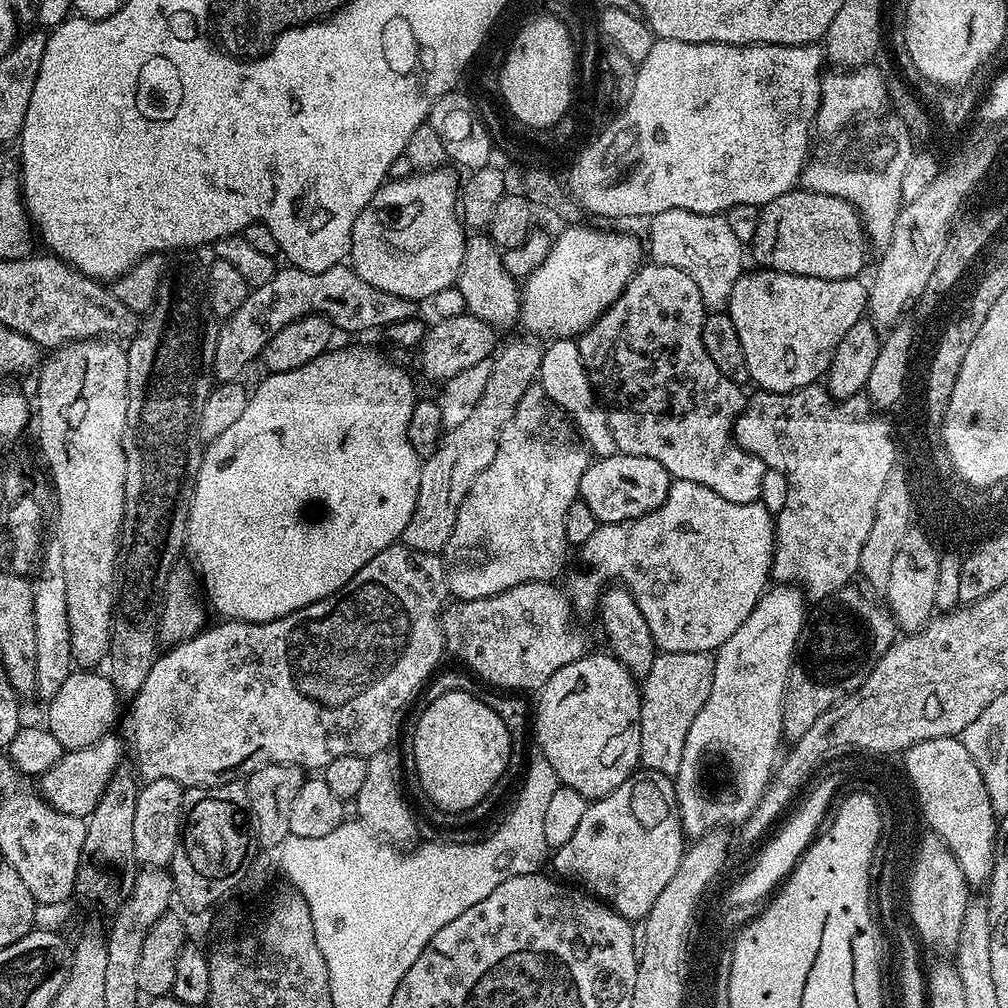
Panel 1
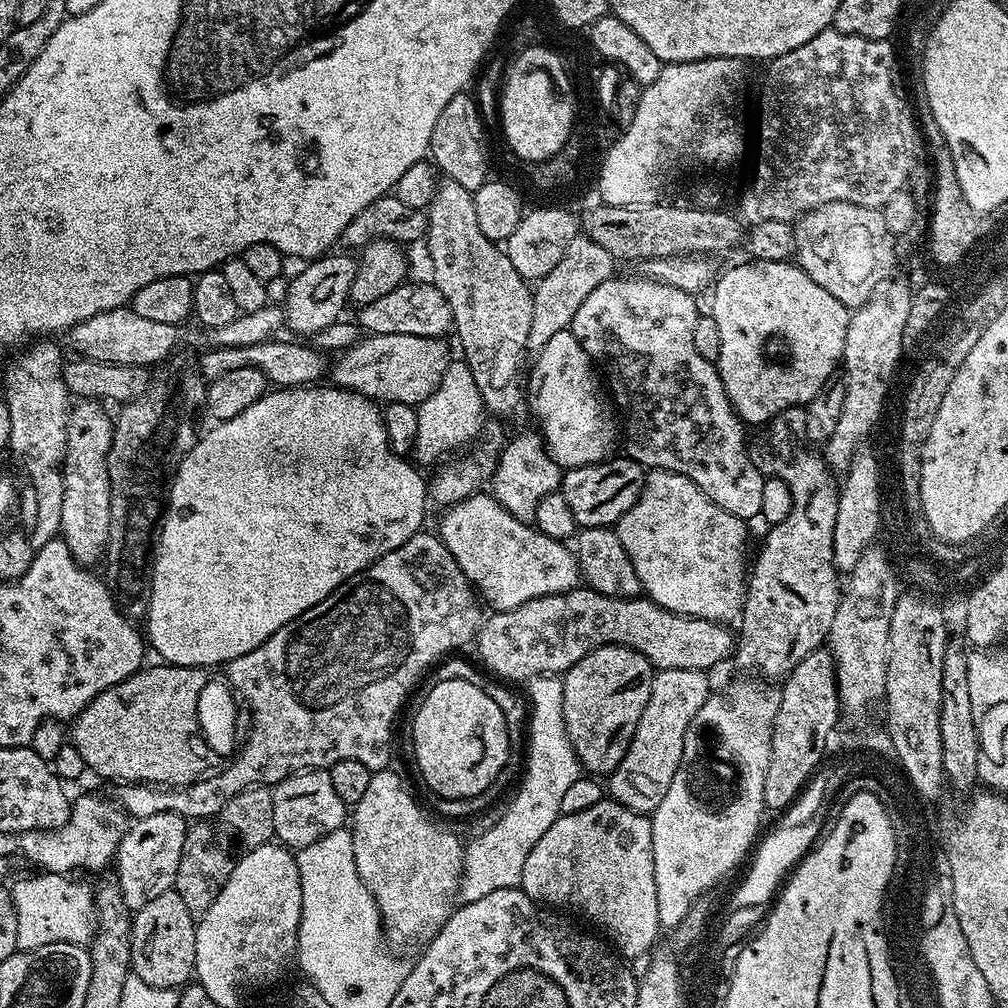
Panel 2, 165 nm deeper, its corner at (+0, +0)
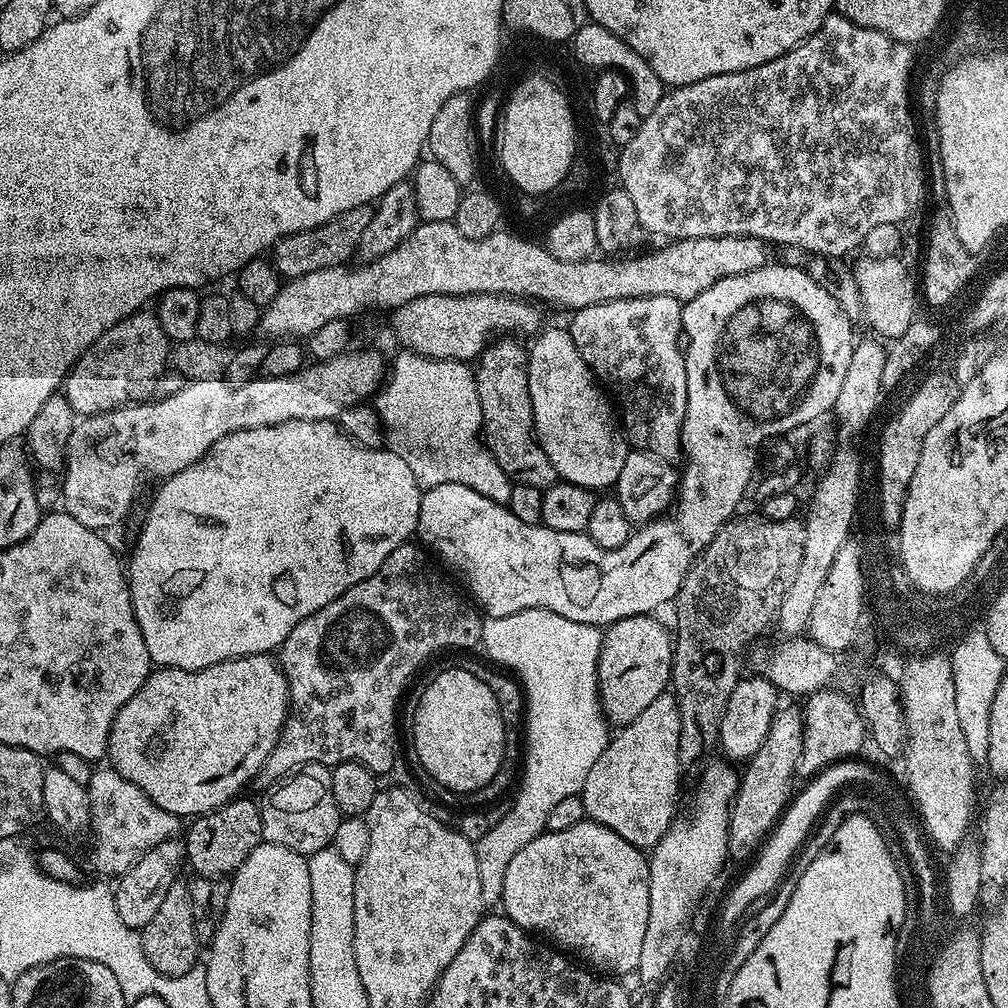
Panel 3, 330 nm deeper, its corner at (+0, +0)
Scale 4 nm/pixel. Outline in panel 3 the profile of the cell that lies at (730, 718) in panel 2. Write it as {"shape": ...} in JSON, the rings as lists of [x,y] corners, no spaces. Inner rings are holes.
{"shape":[[[716,760],[713,764],[703,765],[704,773],[700,776],[700,781],[696,784],[696,789],[692,792],[692,805],[688,808],[688,813],[673,820],[668,832],[657,842],[655,848],[651,849],[648,856],[648,885],[650,886],[650,918],[646,918],[646,935],[642,941],[642,955],[638,957],[638,966],[642,982],[645,986],[651,984],[659,985],[669,974],[669,969],[675,960],[678,952],[678,945],[681,943],[681,929],[684,929],[685,920],[688,920],[688,911],[692,901],[700,892],[710,892],[712,883],[716,880],[716,875],[724,868],[724,863],[729,863],[728,855],[728,823],[730,822],[730,810],[732,809],[732,799],[736,796],[736,791],[740,785],[741,773],[731,768],[731,763],[723,764]]]}

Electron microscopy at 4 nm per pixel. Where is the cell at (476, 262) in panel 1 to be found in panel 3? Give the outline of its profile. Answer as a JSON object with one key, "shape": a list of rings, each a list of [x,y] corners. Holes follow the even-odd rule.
{"shape":[[[497,338],[480,353],[474,364],[476,385],[478,386],[478,402],[482,406],[482,439],[492,451],[492,457],[502,466],[502,470],[513,484],[525,484],[541,490],[557,483],[558,477],[554,470],[554,462],[546,458],[540,441],[534,435],[536,416],[532,413],[530,398],[530,382],[528,381],[528,348],[516,338]]]}

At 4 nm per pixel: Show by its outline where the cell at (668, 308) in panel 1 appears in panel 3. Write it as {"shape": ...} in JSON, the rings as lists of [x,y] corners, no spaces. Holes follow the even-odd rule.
{"shape":[[[669,296],[626,298],[577,308],[571,313],[572,325],[566,328],[567,335],[574,338],[574,346],[578,346],[578,354],[582,354],[582,358],[588,363],[588,369],[614,400],[616,395],[615,403],[618,408],[620,403],[622,427],[629,445],[641,452],[658,454],[658,458],[669,462],[681,459],[681,432],[684,429],[684,419],[688,417],[685,349],[682,347],[683,313],[681,301]]]}

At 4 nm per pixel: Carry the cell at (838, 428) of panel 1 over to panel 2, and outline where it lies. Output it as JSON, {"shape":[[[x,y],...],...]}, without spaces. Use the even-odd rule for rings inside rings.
{"shape":[[[787,415],[776,416],[773,420],[769,420],[766,427],[756,436],[756,441],[751,441],[748,453],[750,458],[754,462],[754,466],[758,466],[758,470],[766,478],[770,476],[777,476],[782,478],[782,482],[786,482],[786,486],[790,486],[790,495],[794,498],[794,506],[790,509],[790,514],[786,517],[786,522],[778,522],[771,525],[767,529],[768,533],[764,536],[764,545],[760,548],[760,553],[756,556],[756,561],[751,561],[750,571],[746,576],[746,591],[744,593],[744,610],[738,617],[738,625],[740,624],[740,636],[744,641],[737,643],[734,648],[734,661],[740,668],[753,668],[756,673],[759,674],[765,681],[777,682],[783,681],[794,670],[794,666],[798,666],[798,662],[802,662],[802,658],[806,658],[806,654],[817,651],[827,641],[828,631],[830,626],[834,622],[834,614],[838,610],[840,605],[840,598],[842,595],[842,576],[838,571],[834,560],[834,526],[835,515],[838,514],[838,508],[841,501],[841,497],[838,495],[838,486],[836,490],[836,484],[833,473],[830,471],[827,464],[824,462],[823,455],[817,454],[816,456],[812,452],[795,452],[792,449],[792,436],[788,433],[788,419]]]}

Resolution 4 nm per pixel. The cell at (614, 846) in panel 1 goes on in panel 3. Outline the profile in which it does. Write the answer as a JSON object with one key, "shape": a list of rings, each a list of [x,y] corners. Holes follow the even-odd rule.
{"shape":[[[587,818],[578,822],[578,826],[569,826],[566,830],[545,830],[534,838],[534,842],[526,842],[526,846],[514,854],[502,881],[499,903],[504,904],[503,915],[525,932],[549,936],[544,938],[557,949],[568,954],[577,952],[581,956],[579,959],[589,960],[584,962],[593,969],[604,974],[634,972],[638,957],[642,955],[646,918],[650,918],[648,856],[626,842],[620,834],[614,834],[614,830]]]}

